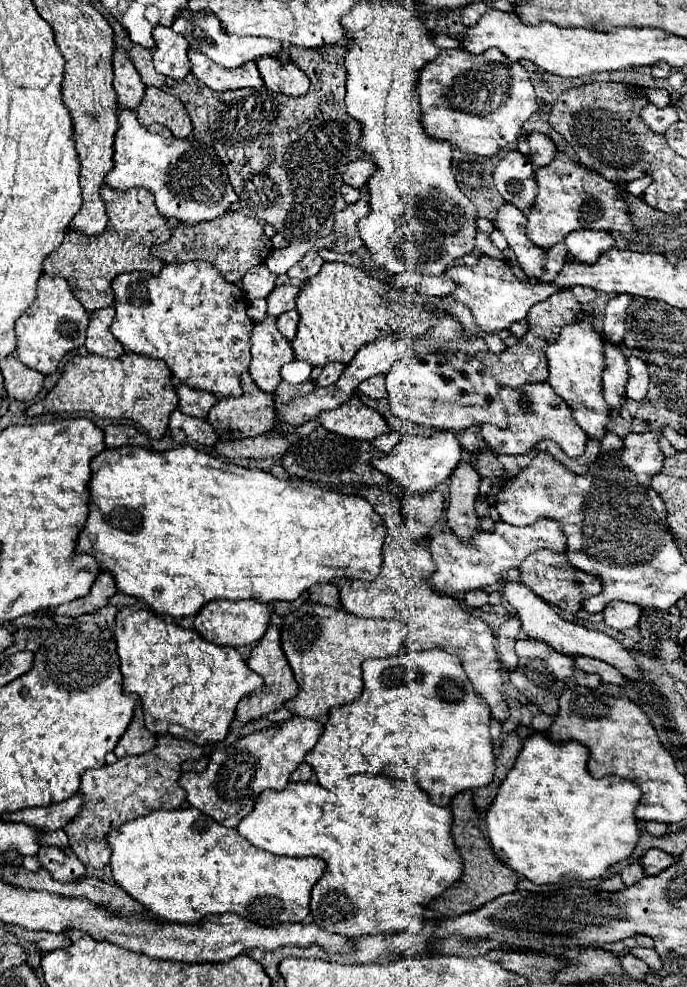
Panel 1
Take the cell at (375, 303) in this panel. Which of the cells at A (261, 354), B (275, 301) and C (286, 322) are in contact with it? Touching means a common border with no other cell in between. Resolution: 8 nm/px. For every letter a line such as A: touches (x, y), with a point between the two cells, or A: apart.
A: touches (293, 351)
B: touches (296, 296)
C: touches (297, 324)

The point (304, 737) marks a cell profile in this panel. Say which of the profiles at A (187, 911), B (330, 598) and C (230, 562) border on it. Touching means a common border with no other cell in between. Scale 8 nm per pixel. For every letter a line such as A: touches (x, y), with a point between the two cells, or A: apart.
A: touches (212, 818)
B: apart
C: apart

